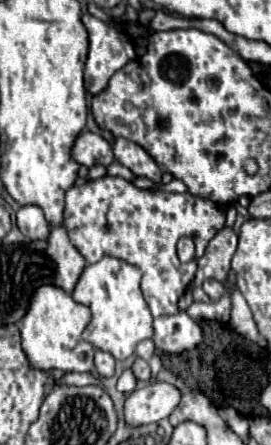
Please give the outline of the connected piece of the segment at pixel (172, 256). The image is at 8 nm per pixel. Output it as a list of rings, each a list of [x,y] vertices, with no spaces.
[[[100,177],[66,191],[64,227],[72,245],[84,255],[86,263],[96,263],[104,255],[122,259],[142,271],[142,293],[154,317],[178,313],[178,297],[190,285],[196,273],[196,259],[180,263],[176,243],[180,237],[190,237],[200,257],[208,241],[224,227],[226,211],[208,199],[190,193],[170,191],[140,191],[122,177]]]

